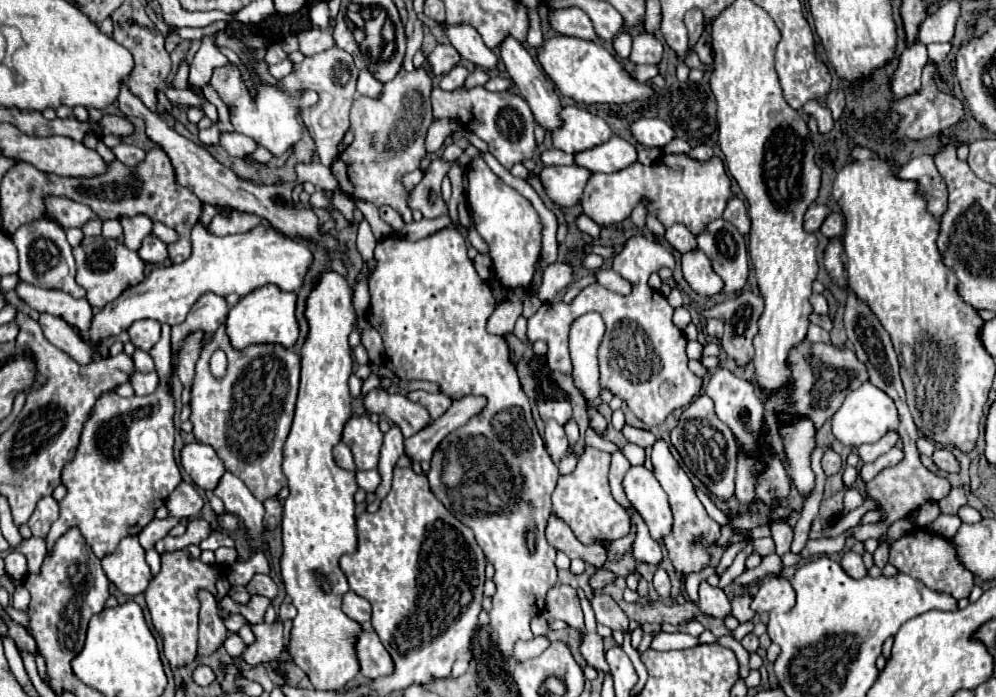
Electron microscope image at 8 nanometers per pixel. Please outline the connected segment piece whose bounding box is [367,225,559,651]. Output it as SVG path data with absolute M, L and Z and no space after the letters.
M451 225L417 243L405 239L383 239L375 247L375 259L377 269L369 279L371 307L367 319L383 337L383 365L395 371L401 379L433 381L441 387L441 393L451 399L463 395L487 397L485 411L461 429L449 433L449 437L445 437L445 441L435 449L427 479L431 493L463 525L473 529L487 561L495 567L497 593L493 595L493 609L489 611L491 629L497 633L499 649L509 651L517 639L533 639L529 623L533 617L543 613L545 595L557 583L555 549L545 539L545 525L551 515L551 493L559 479L557 465L547 455L545 443L535 427L531 403L519 387L515 367L509 363L505 339L489 335L485 329L489 315L495 311L495 299L489 283L477 275L473 261L467 257L463 233Z

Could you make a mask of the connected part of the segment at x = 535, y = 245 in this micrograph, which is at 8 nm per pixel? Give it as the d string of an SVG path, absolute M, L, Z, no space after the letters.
M475 159L467 165L467 203L479 235L489 245L495 279L507 291L517 287L527 289L541 259L543 233L543 223L533 205L513 187L505 185L483 159Z

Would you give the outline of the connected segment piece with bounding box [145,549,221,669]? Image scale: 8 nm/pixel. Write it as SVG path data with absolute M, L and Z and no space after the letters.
M173 551L161 555L161 571L151 579L151 585L145 591L147 607L155 629L159 631L165 647L165 655L173 669L191 663L197 657L197 617L199 617L199 589L217 593L215 581L221 569L201 563L199 559L189 559L187 551Z

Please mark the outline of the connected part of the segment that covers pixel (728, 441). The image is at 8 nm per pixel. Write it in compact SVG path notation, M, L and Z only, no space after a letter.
M699 395L693 403L683 409L677 427L671 431L671 443L679 451L687 469L719 499L727 501L735 489L735 465L737 465L737 443L731 429L715 415L713 401L707 395Z

